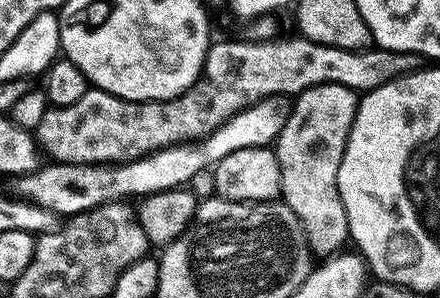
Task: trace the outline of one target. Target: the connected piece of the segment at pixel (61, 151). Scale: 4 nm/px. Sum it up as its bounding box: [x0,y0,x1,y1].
[36,37,424,163]

